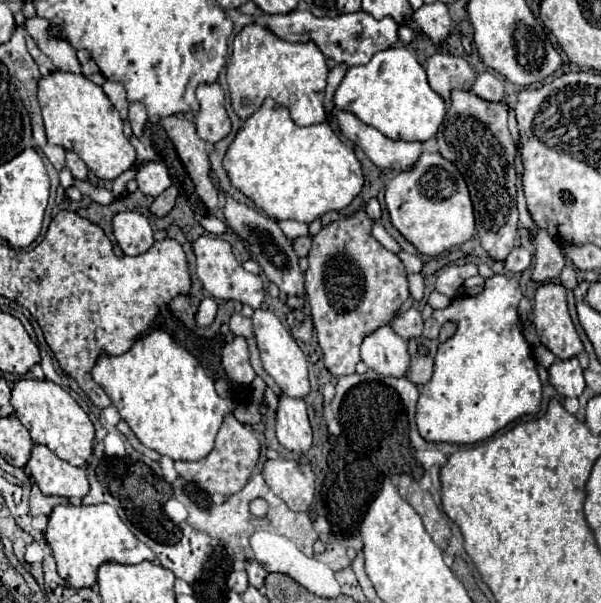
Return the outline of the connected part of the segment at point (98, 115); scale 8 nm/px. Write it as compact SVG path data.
M55 71L49 77L43 77L39 81L39 105L43 111L43 121L45 121L45 131L47 131L47 141L53 145L63 145L65 149L75 151L83 163L103 181L113 181L127 169L135 165L137 153L135 147L129 143L129 139L123 133L123 121L119 117L119 111L111 105L109 97L103 93L103 89L83 75L75 73L61 73Z

